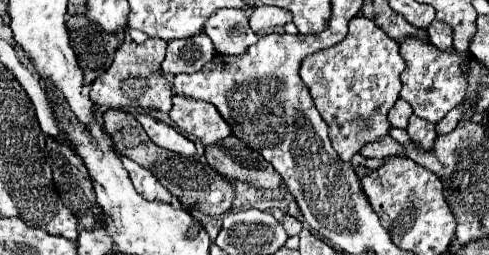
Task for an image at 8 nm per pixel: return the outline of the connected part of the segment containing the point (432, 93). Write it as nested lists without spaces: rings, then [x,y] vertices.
[[[405,39],[401,43],[401,55],[407,63],[401,73],[401,97],[411,103],[413,113],[431,123],[439,123],[453,107],[457,107],[467,91],[467,67],[465,59],[455,51],[439,51],[431,43],[421,43],[419,39]]]

